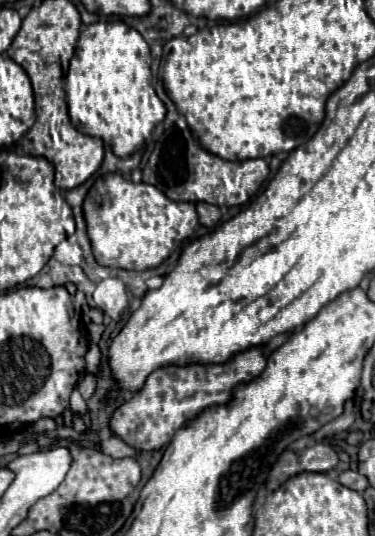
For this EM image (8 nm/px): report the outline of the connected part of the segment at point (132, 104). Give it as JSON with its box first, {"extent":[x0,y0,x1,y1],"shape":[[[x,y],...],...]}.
{"extent":[66,20,166,158],"shape":[[[122,20],[114,22],[96,22],[90,24],[78,40],[76,54],[70,60],[70,68],[66,74],[66,103],[70,108],[72,124],[88,136],[102,138],[116,156],[126,158],[144,146],[144,140],[150,136],[154,126],[164,120],[166,108],[158,100],[152,88],[152,74],[150,74],[150,48],[146,40],[140,36],[138,30],[130,28]]]}

